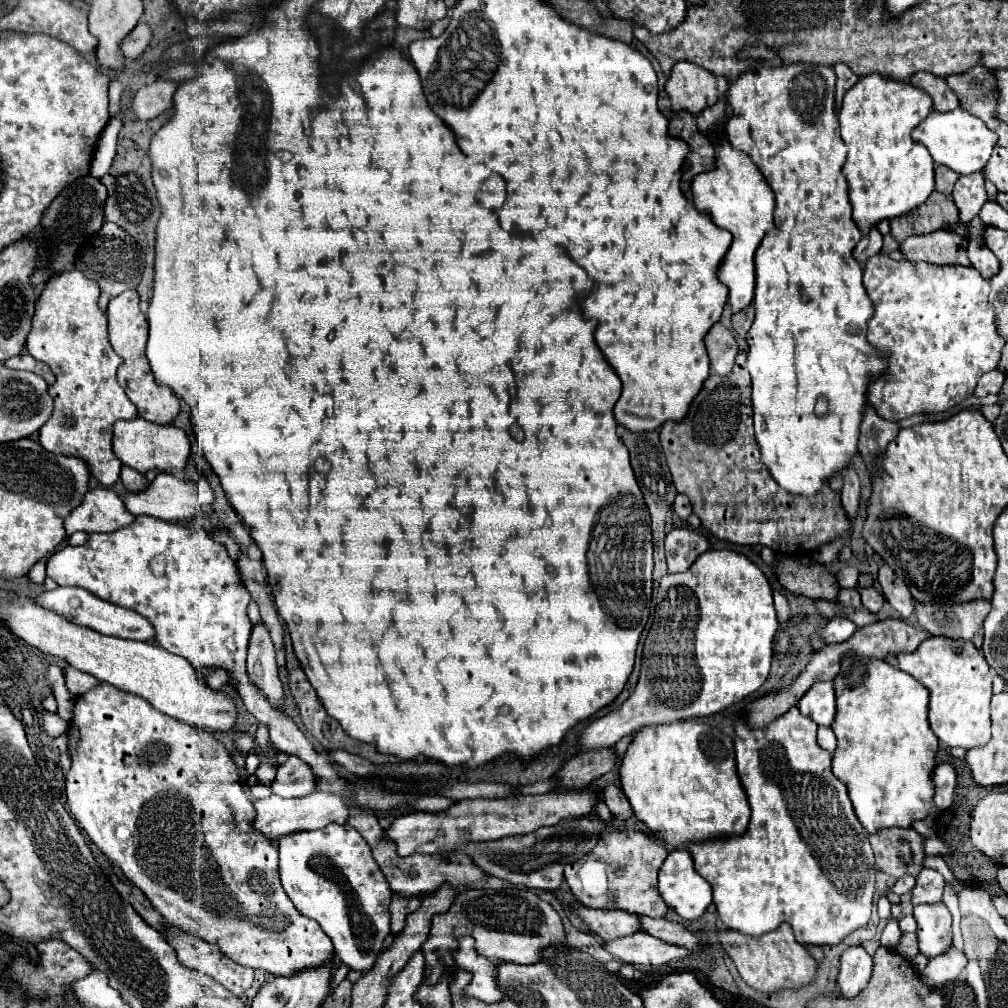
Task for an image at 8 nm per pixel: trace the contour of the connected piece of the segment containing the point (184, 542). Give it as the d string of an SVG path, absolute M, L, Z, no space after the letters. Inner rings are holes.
M140 515L136 521L128 527L122 527L120 531L112 533L92 533L90 541L82 547L72 547L64 545L58 549L50 559L48 559L48 577L52 577L58 585L72 585L72 587L82 587L88 589L92 595L120 605L128 607L140 615L144 615L154 627L156 627L156 641L160 647L166 651L180 655L188 659L196 669L200 667L226 667L232 673L232 679L236 679L236 689L240 691L246 709L262 723L270 725L270 741L278 747L278 751L284 751L288 755L298 755L302 761L306 761L316 777L318 777L318 787L322 791L340 791L344 785L344 779L332 769L332 765L326 761L324 755L316 753L310 741L304 737L304 733L294 725L294 721L276 711L264 695L258 693L258 689L248 681L246 675L246 649L248 649L248 639L250 639L250 619L248 619L248 603L250 603L250 593L246 587L240 585L236 567L232 559L228 557L224 545L216 543L206 531L198 529L188 529L182 527L180 523L170 523L162 521L150 515Z

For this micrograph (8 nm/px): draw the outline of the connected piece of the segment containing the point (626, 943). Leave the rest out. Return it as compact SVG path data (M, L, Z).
M644 931L606 941L604 949L628 965L666 965L688 953L688 949L660 941Z

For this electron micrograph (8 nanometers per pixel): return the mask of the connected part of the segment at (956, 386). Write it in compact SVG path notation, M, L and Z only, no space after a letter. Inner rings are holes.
M880 253L864 265L864 287L874 303L874 315L868 321L868 343L884 351L886 369L868 389L868 401L880 417L900 421L916 413L942 413L974 395L978 379L996 369L1004 339L994 329L994 311L988 307L990 285L972 267L932 265L894 261Z

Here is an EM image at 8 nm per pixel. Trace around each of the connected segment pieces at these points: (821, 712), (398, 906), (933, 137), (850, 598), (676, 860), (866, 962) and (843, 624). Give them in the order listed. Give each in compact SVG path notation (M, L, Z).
M816 681L798 701L798 709L818 725L832 725L836 713L832 681Z
M392 897L390 903L390 915L392 915L392 933L398 935L404 927L404 919L408 913L416 911L420 907L420 897Z
M954 109L948 113L940 113L940 111L932 111L914 131L912 131L912 139L922 143L932 159L938 165L946 165L952 171L956 171L958 175L970 175L976 171L982 171L984 165L988 163L992 149L998 141L998 135L994 131L990 131L984 121L980 121L978 117L970 115L964 109Z
M840 589L840 597L836 597L836 605L848 605L848 607L854 607L858 609L862 603L860 603L860 595L856 589Z
M686 849L670 851L658 875L658 889L662 899L682 919L702 917L706 907L712 903L712 889L696 873L692 857Z
M848 947L840 959L838 989L846 997L858 995L872 975L872 955L862 947Z
M834 617L828 621L826 627L820 629L820 637L824 645L834 645L834 643L846 641L854 631L856 631L856 625L852 621L848 621L846 617Z

